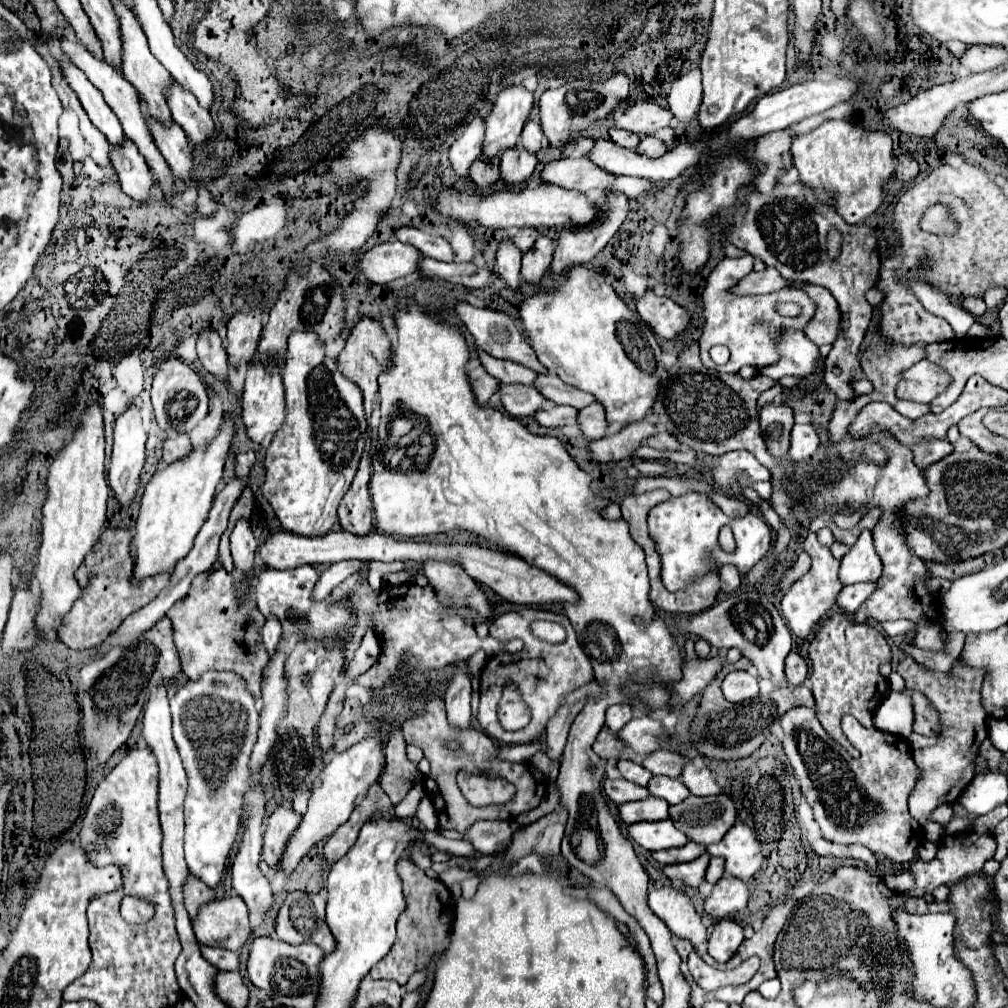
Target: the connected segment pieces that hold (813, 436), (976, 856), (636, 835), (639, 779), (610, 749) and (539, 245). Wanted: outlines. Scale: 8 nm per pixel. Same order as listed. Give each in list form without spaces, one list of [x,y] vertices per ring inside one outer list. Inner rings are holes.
[[[794,424],[792,436],[790,436],[790,450],[788,458],[794,462],[804,462],[808,460],[814,450],[818,448],[818,434],[812,424]]]
[[[968,832],[968,834],[960,834],[960,836],[944,836],[942,842],[938,844],[938,854],[932,862],[914,862],[910,866],[910,872],[916,876],[916,886],[912,890],[912,896],[924,896],[928,892],[932,892],[936,886],[940,884],[954,884],[960,878],[978,874],[984,866],[986,860],[990,860],[996,852],[996,840],[992,836],[982,836],[976,832]]]
[[[670,820],[636,822],[628,826],[628,834],[646,850],[670,850],[686,846],[690,840]]]
[[[618,760],[618,770],[626,780],[630,780],[630,782],[634,782],[638,786],[646,786],[650,782],[650,778],[652,778],[652,774],[644,766],[634,764],[630,760]]]
[[[604,726],[592,748],[600,758],[608,760],[608,758],[618,758],[622,754],[622,750],[626,748],[626,744],[614,732],[610,732],[608,726]]]
[[[538,236],[534,246],[522,256],[522,278],[530,284],[540,282],[540,278],[548,272],[556,242],[548,236]]]

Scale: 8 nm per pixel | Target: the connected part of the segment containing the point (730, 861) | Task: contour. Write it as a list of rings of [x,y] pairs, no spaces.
[[[736,822],[718,844],[710,844],[708,846],[708,854],[710,856],[722,856],[726,860],[726,866],[724,866],[726,872],[730,876],[740,878],[740,880],[752,878],[760,870],[760,866],[764,862],[764,856],[762,856],[762,850],[760,850],[760,842],[756,838],[756,832],[750,826],[746,826],[744,822]]]

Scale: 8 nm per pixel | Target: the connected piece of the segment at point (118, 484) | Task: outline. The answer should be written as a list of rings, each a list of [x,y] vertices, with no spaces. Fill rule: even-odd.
[[[136,404],[128,406],[128,410],[124,414],[120,414],[114,420],[114,446],[112,446],[112,464],[110,464],[110,472],[108,472],[108,482],[112,486],[112,490],[116,492],[116,498],[120,500],[122,506],[128,506],[132,502],[132,498],[136,496],[138,484],[140,484],[140,470],[144,466],[144,448],[146,444],[146,432],[142,426],[142,416],[140,416],[140,408]]]

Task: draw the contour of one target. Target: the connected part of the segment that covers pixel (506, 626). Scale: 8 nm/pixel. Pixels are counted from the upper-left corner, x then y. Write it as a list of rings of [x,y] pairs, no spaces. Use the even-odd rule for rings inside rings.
[[[520,608],[522,612],[508,612],[504,616],[498,616],[492,624],[490,624],[490,634],[502,642],[510,640],[510,638],[520,638],[524,640],[524,650],[522,652],[516,652],[516,654],[506,654],[506,652],[500,652],[496,656],[492,656],[488,660],[488,664],[484,666],[482,674],[480,674],[480,706],[478,706],[478,722],[482,726],[482,730],[490,736],[490,738],[496,738],[500,742],[508,742],[508,744],[526,744],[526,742],[532,742],[534,738],[538,738],[544,728],[546,728],[546,722],[556,714],[562,698],[572,692],[574,688],[580,688],[582,684],[586,684],[588,680],[592,680],[592,666],[586,658],[586,654],[582,652],[578,640],[576,640],[576,632],[570,624],[570,620],[564,616],[564,614],[554,614],[554,612],[548,612],[548,610],[538,610],[538,608]],[[536,620],[550,620],[550,622],[558,622],[566,628],[566,640],[560,642],[560,644],[550,644],[550,642],[544,642],[540,638],[536,638],[530,630],[530,624],[536,622]],[[512,682],[520,694],[522,694],[522,700],[530,706],[532,710],[532,718],[530,718],[530,724],[520,728],[520,730],[514,730],[514,732],[508,732],[502,728],[500,720],[498,720],[498,704],[500,704],[500,698],[502,698],[502,692],[504,692],[504,686]]]

